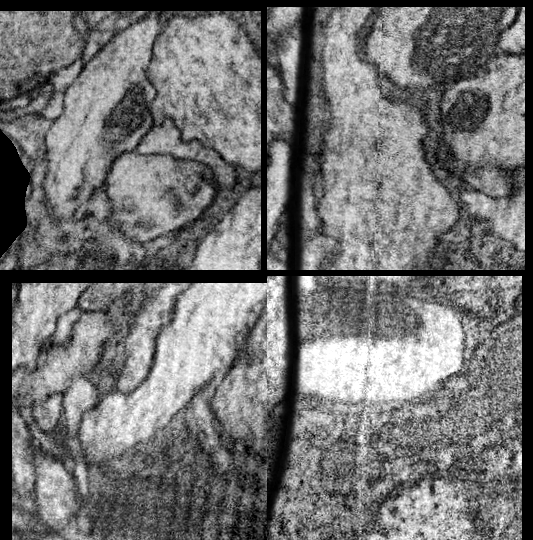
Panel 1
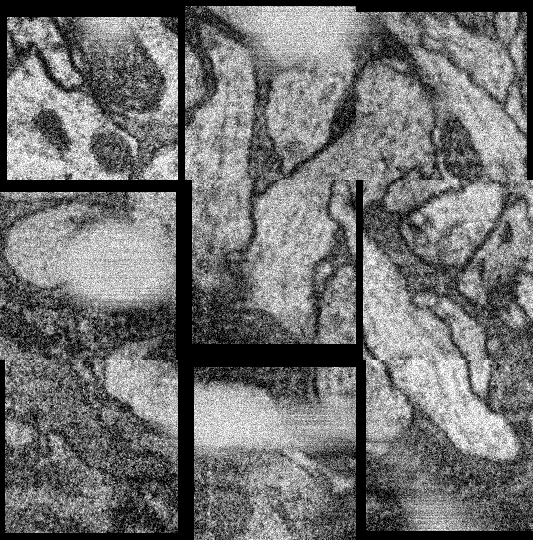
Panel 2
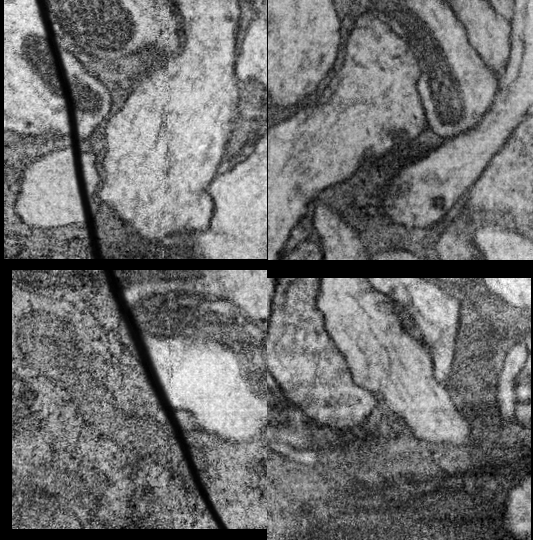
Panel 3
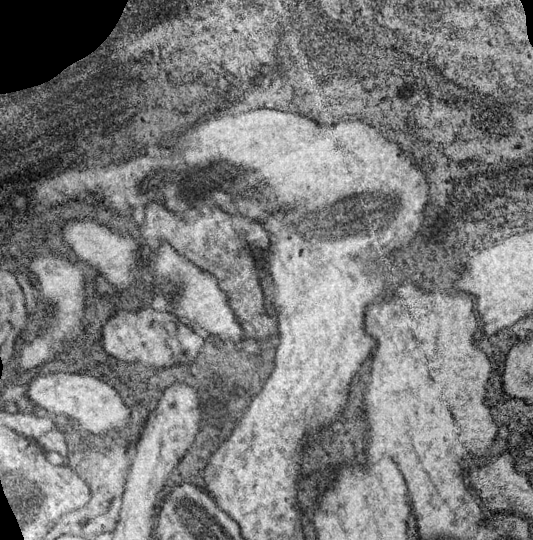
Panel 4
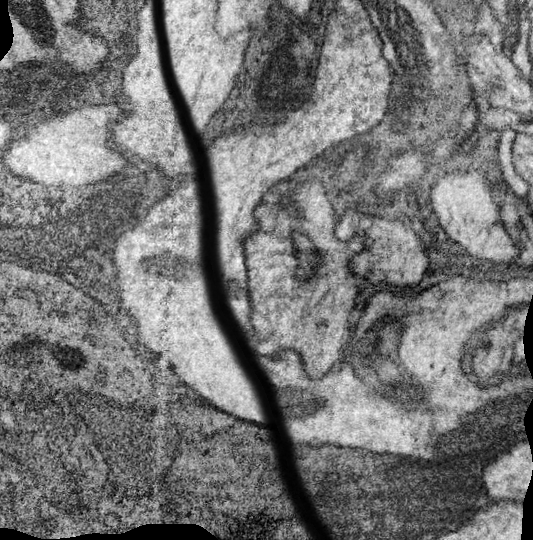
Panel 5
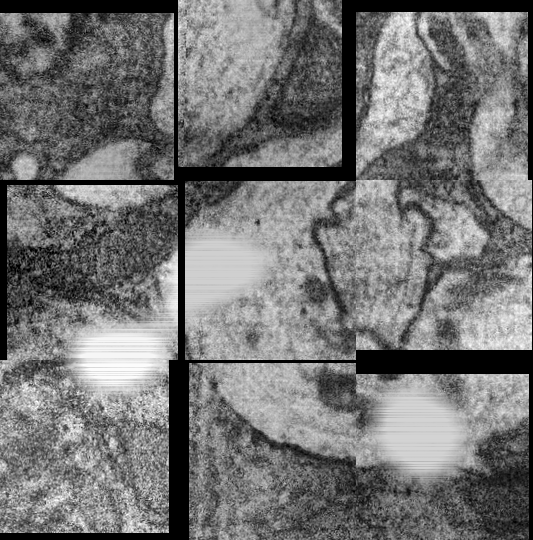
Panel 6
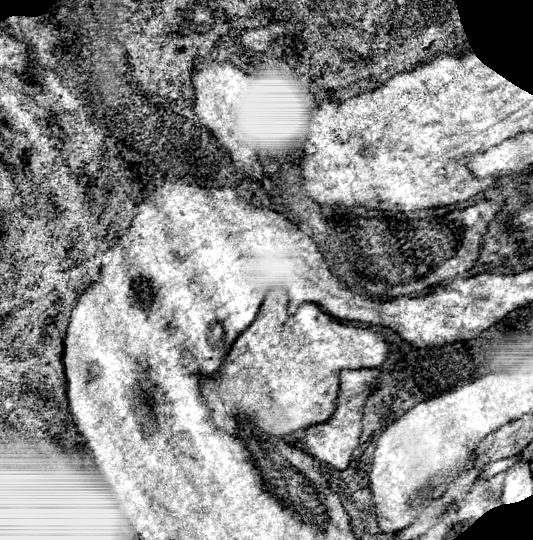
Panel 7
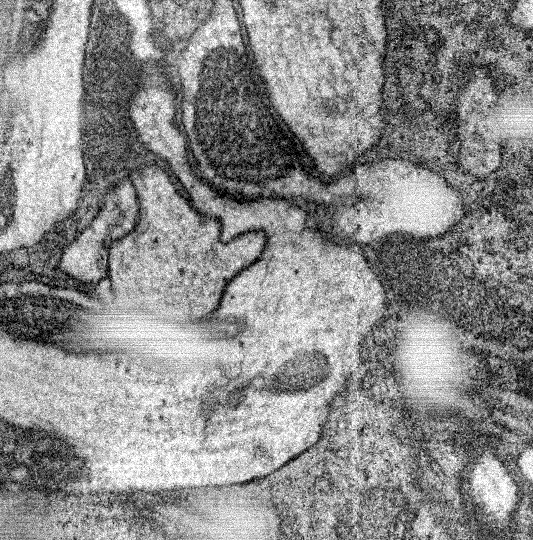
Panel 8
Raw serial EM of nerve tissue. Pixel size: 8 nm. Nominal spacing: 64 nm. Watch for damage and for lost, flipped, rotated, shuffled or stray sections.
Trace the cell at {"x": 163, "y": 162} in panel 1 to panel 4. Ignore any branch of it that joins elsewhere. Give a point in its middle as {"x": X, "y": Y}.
{"x": 169, "y": 429}

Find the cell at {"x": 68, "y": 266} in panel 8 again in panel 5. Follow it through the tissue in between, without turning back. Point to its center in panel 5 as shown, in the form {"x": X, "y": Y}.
{"x": 392, "y": 254}

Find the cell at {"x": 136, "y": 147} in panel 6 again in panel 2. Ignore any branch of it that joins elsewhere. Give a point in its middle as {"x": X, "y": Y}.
{"x": 62, "y": 244}

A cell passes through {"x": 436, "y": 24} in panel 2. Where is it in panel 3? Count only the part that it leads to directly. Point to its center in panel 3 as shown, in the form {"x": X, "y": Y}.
{"x": 491, "y": 37}

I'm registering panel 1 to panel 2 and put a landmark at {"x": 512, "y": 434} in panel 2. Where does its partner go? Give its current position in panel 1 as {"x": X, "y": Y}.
{"x": 103, "y": 409}

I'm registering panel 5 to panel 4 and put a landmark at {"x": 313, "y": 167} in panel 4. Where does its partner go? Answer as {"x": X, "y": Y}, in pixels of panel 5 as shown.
{"x": 199, "y": 330}

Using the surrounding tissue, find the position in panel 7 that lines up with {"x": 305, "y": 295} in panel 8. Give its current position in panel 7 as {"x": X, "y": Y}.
{"x": 210, "y": 260}

